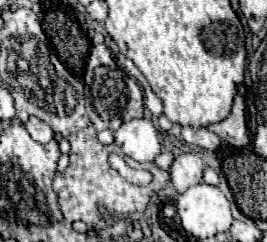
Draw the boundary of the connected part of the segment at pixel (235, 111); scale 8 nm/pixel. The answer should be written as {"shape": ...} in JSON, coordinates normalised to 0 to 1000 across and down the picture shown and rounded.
{"shape":[[[891,388],[876,405],[876,438],[854,488],[839,488],[831,504],[787,512],[779,521],[787,545],[801,545],[824,579],[839,579],[861,603],[906,612],[936,587],[936,545],[921,529],[921,438],[914,438],[914,405]]]}

